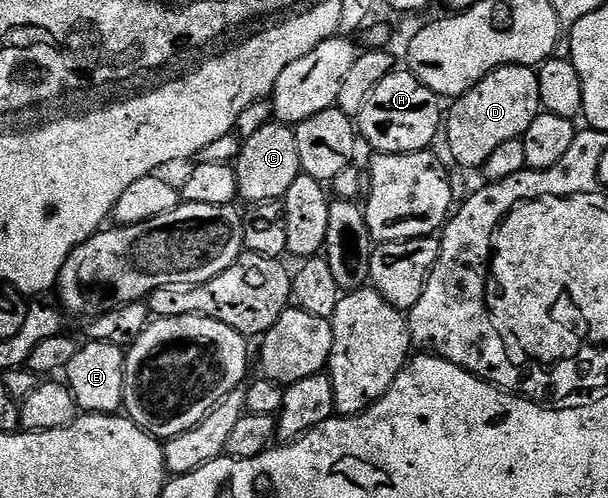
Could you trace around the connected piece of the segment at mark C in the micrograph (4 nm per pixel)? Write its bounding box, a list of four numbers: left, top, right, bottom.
[236,121,303,204]

